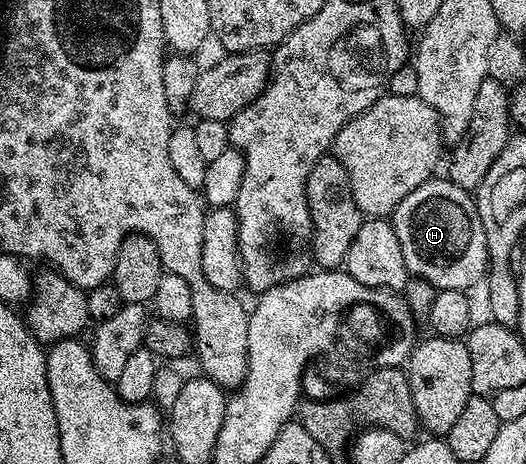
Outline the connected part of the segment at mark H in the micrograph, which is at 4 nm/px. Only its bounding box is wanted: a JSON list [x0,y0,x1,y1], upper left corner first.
[390,176,488,292]

